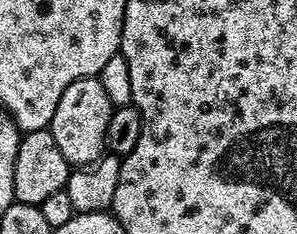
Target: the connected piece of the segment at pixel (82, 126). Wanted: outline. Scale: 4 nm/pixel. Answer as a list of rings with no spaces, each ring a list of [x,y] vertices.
[[[97,77],[76,79],[76,83],[72,83],[68,91],[60,95],[56,115],[52,115],[48,128],[69,166],[90,167],[101,160],[107,152],[106,132],[115,108],[108,99],[108,91],[104,91]]]

